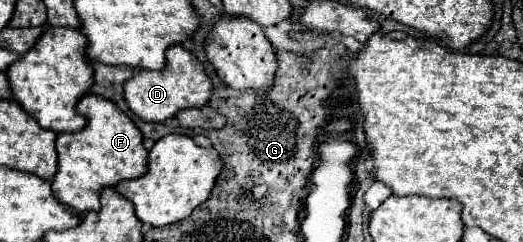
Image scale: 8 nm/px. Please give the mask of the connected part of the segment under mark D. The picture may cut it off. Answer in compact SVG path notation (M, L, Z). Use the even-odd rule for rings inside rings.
M171 46L167 50L167 68L161 72L137 70L135 76L125 84L127 106L145 122L165 122L185 108L205 108L213 94L213 82L205 74L205 66L195 54L187 52L183 46Z

